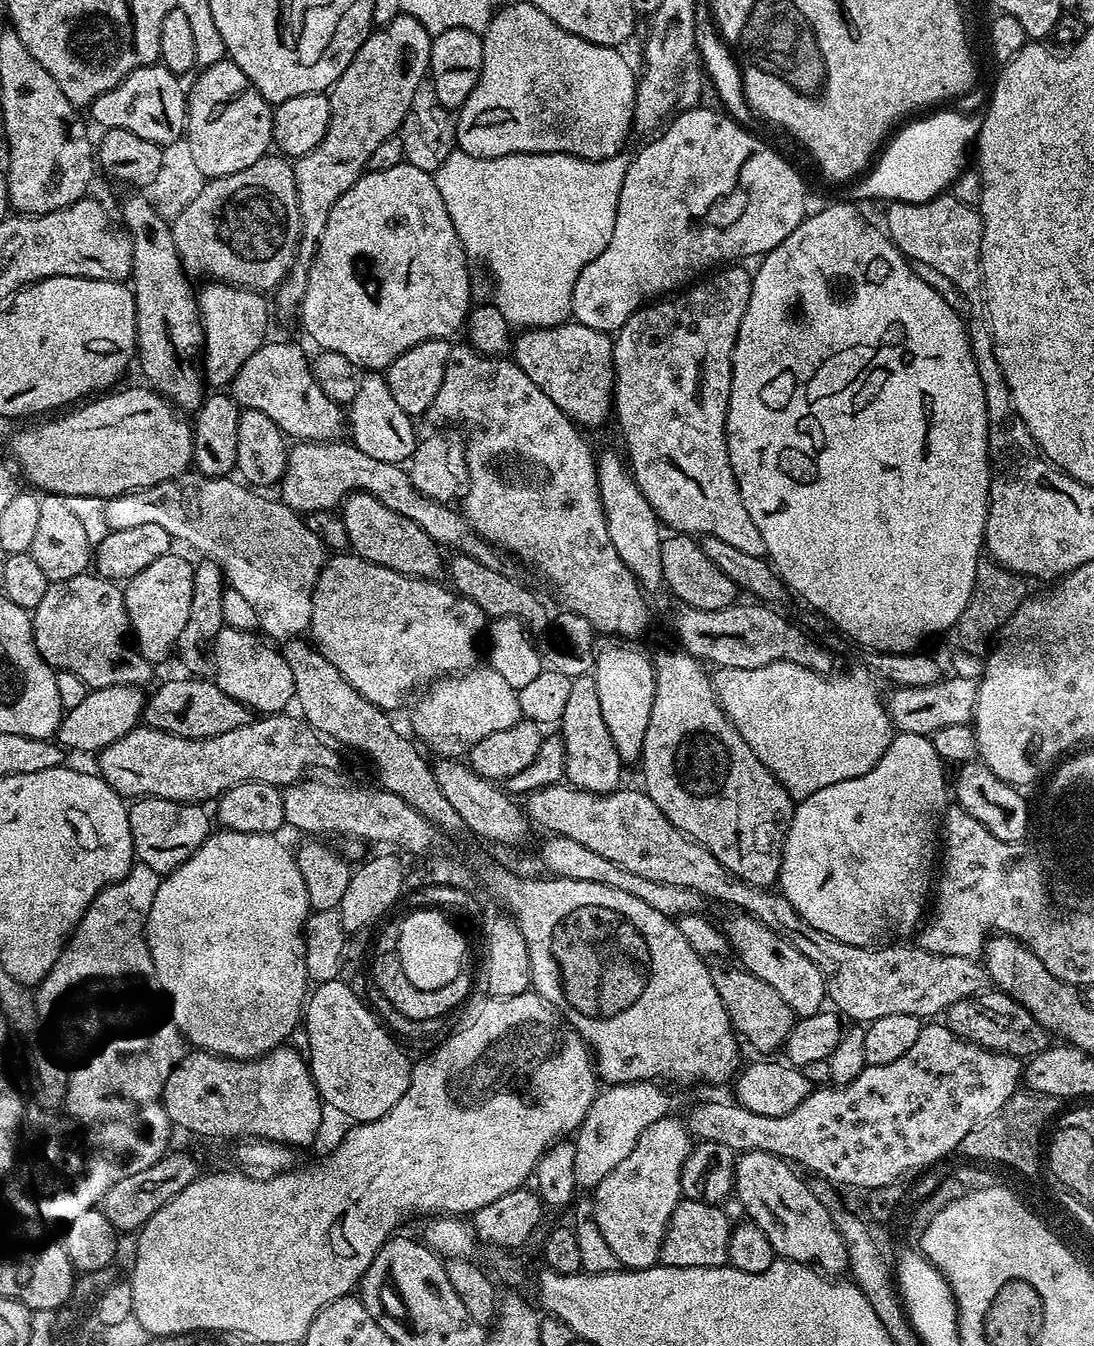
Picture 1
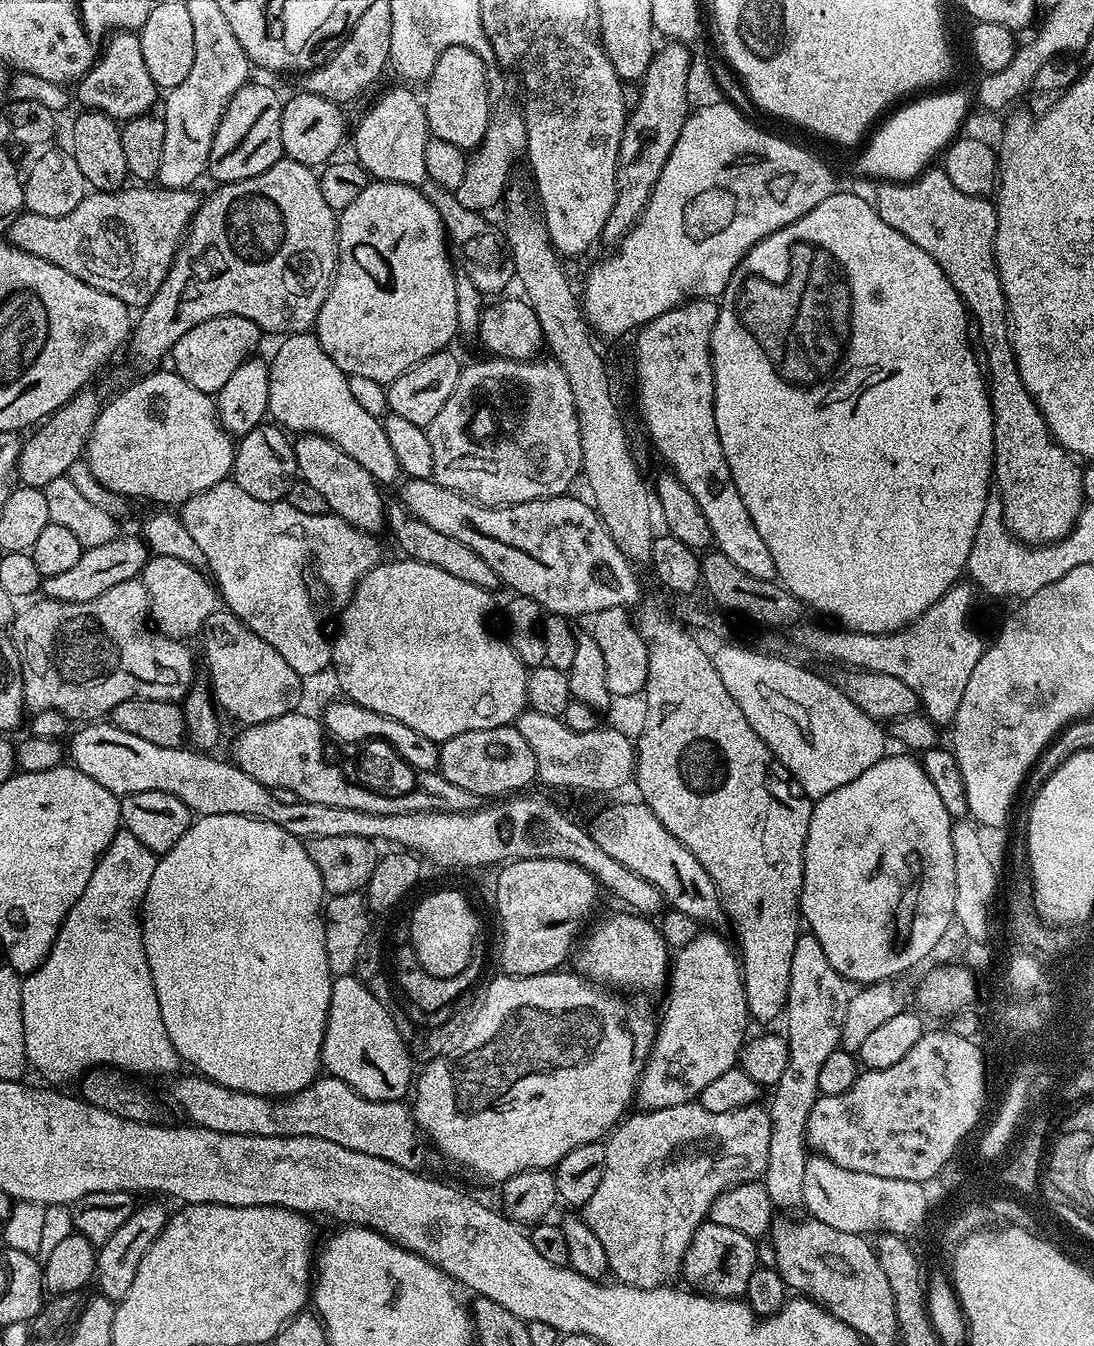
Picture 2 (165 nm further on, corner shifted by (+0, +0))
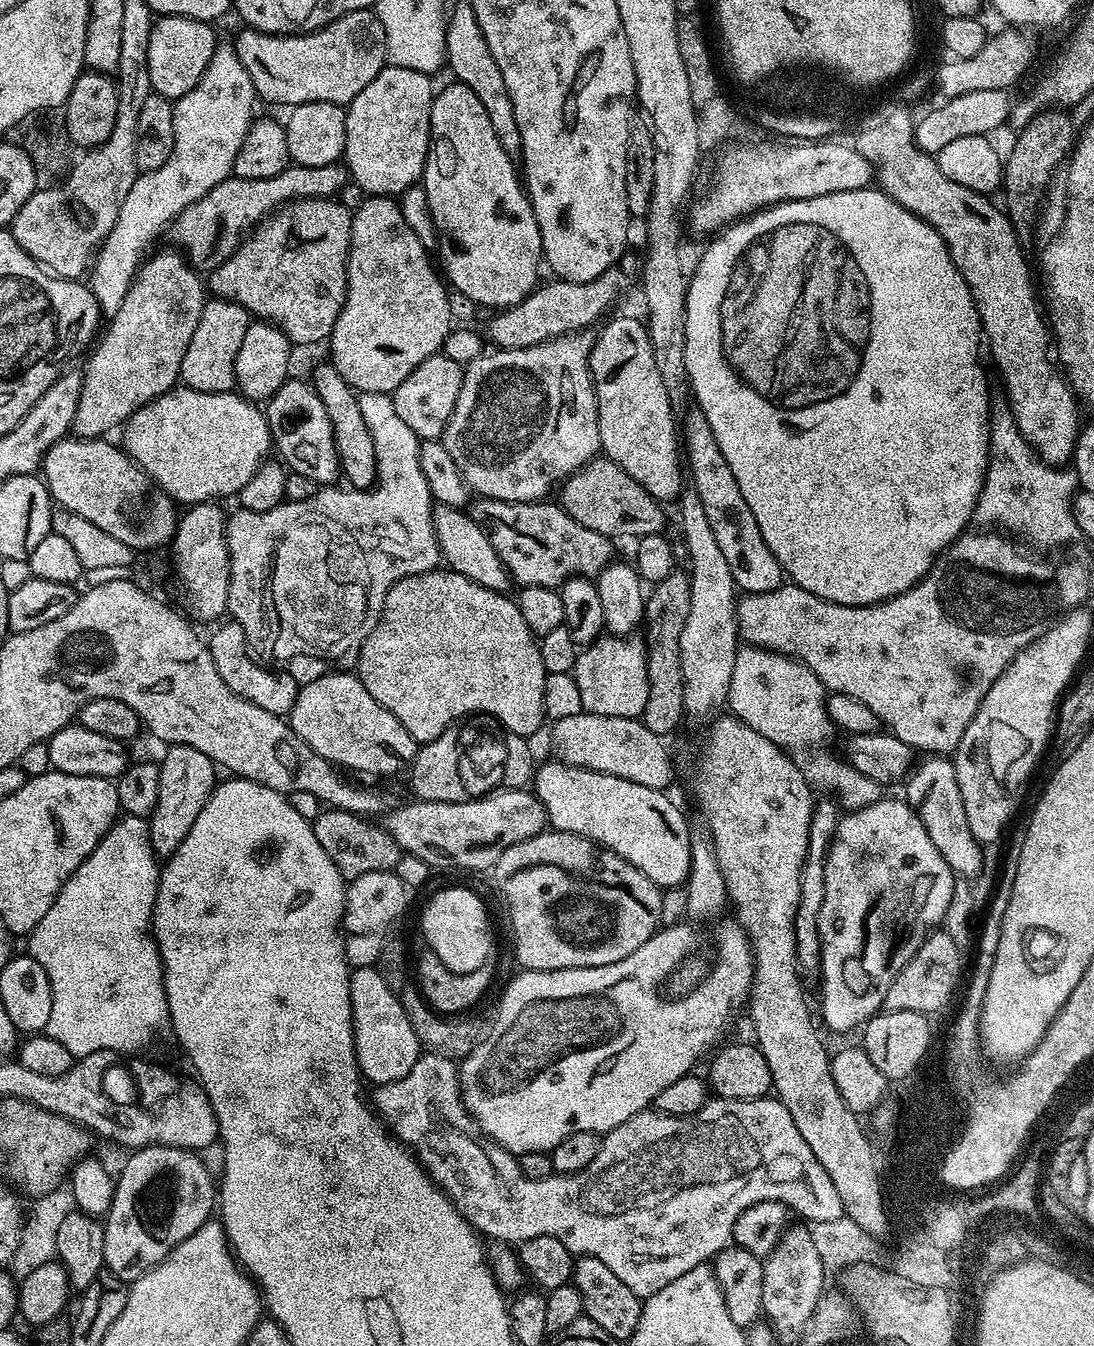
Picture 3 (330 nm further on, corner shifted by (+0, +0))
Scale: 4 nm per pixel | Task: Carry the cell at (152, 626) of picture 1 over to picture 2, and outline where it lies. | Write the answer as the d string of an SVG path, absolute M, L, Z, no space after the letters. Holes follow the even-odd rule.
M152 556L144 568L142 579L148 591L148 610L155 631L172 640L187 641L203 629L210 614L218 611L218 589L201 569L178 558Z

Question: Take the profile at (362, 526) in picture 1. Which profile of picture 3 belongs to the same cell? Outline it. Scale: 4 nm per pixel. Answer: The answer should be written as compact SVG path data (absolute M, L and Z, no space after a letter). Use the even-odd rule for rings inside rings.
M290 378L266 401L266 415L275 451L291 471L314 478L318 486L332 486L341 479L340 459L326 406L307 379Z

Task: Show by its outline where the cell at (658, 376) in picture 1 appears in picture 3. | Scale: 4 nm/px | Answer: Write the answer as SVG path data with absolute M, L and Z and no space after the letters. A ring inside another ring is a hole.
M699 410L690 412L687 413L688 421L685 424L683 421L682 424L686 464L690 471L691 487L696 489L698 498L702 498L706 518L710 518L710 530L714 530L714 539L717 540L741 593L772 592L785 583L784 570L778 558L774 558L770 546L766 546L762 530L758 530L758 522L754 522L754 514L750 514L750 506L746 506L746 498L742 498L742 490L738 490L738 482L734 482L734 474L730 474L730 466L726 466L726 458L722 458L722 450L718 450L714 430L710 430L710 424Z

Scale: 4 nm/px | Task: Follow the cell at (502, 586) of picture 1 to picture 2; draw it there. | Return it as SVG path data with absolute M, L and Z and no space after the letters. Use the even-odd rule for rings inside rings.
M393 502L387 505L386 528L387 531L392 531L397 546L404 551L401 553L407 559L438 566L438 570L446 570L446 574L454 574L454 578L462 578L479 588L496 590L496 587L501 587L502 581L498 578L498 574L494 574L494 566L490 566L490 562L482 558L482 554L477 554L475 550L470 550L470 546L458 542L458 538L450 538L447 534L441 534L433 527L426 526L426 522L411 515L403 504Z

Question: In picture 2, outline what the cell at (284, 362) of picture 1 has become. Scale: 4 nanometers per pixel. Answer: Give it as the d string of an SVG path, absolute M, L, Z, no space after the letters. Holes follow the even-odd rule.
M296 333L283 337L279 343L280 348L271 356L268 370L271 419L294 434L326 437L365 467L377 483L397 485L404 475L386 438L383 423L375 413L368 412L355 401L348 376L322 350L315 333Z

